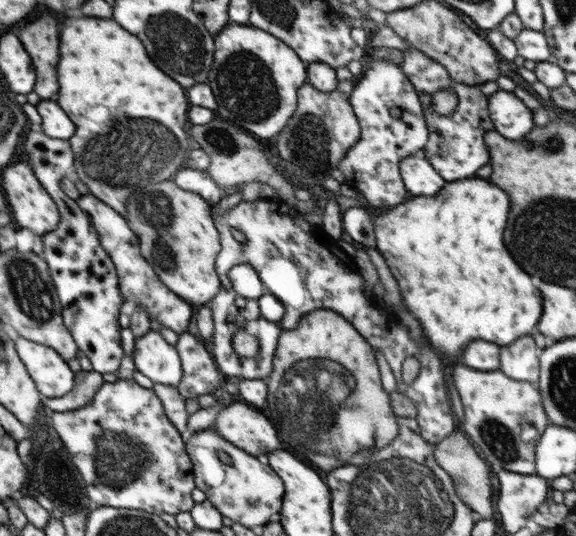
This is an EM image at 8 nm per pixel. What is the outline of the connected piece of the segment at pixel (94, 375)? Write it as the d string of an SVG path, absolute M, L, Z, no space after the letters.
M94 369L81 370L74 376L74 387L70 392L58 398L45 397L44 406L48 406L56 412L73 411L90 403L92 397L96 395L96 391L102 387L102 383L104 383L104 379L99 372Z

